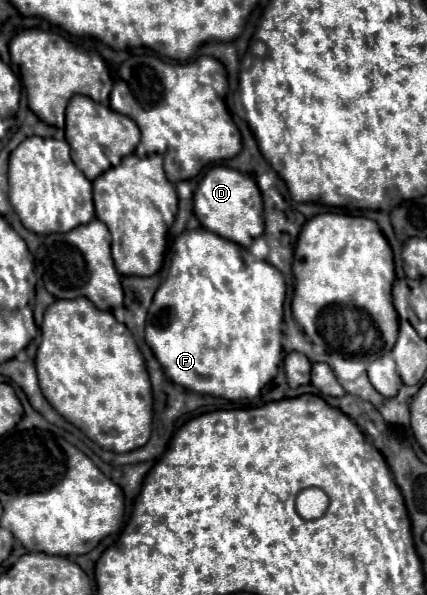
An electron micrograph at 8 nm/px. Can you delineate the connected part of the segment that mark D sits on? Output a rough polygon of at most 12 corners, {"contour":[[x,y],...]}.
{"contour":[[210,168],[192,204],[206,230],[244,248],[264,232],[260,190]]}

